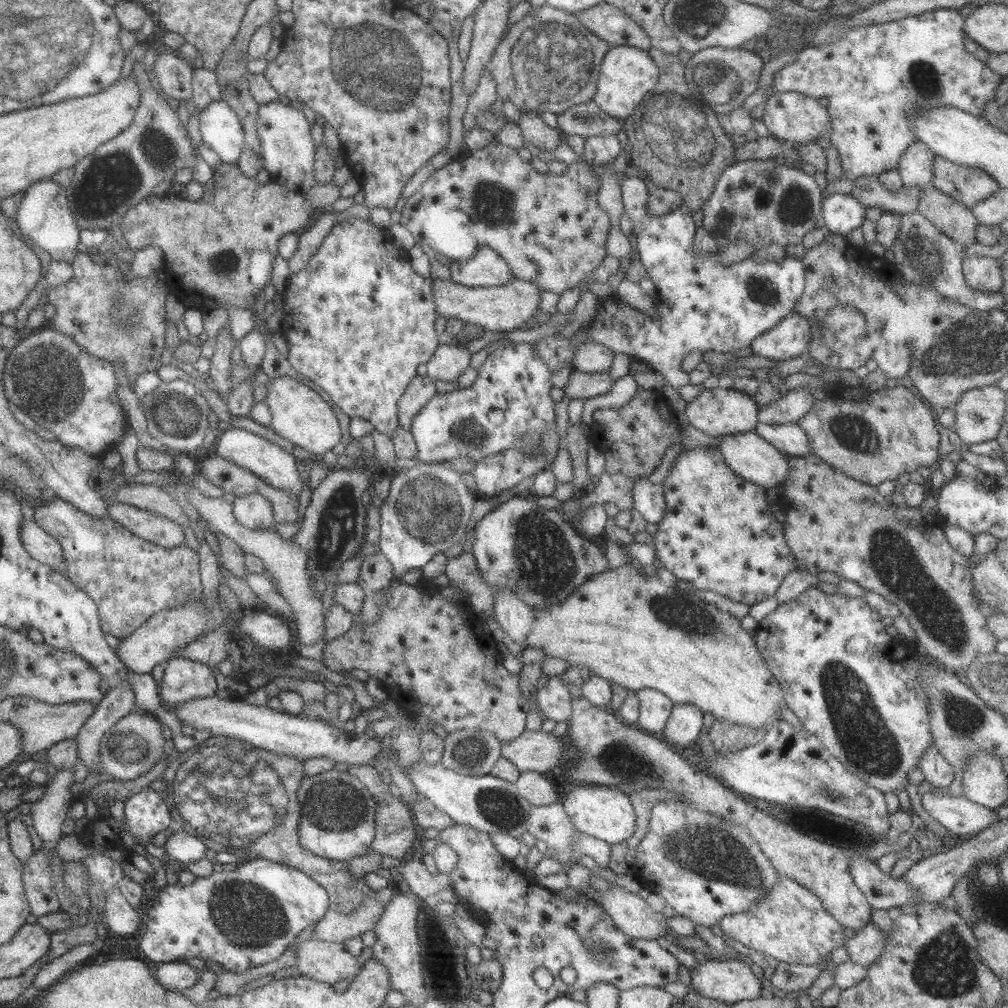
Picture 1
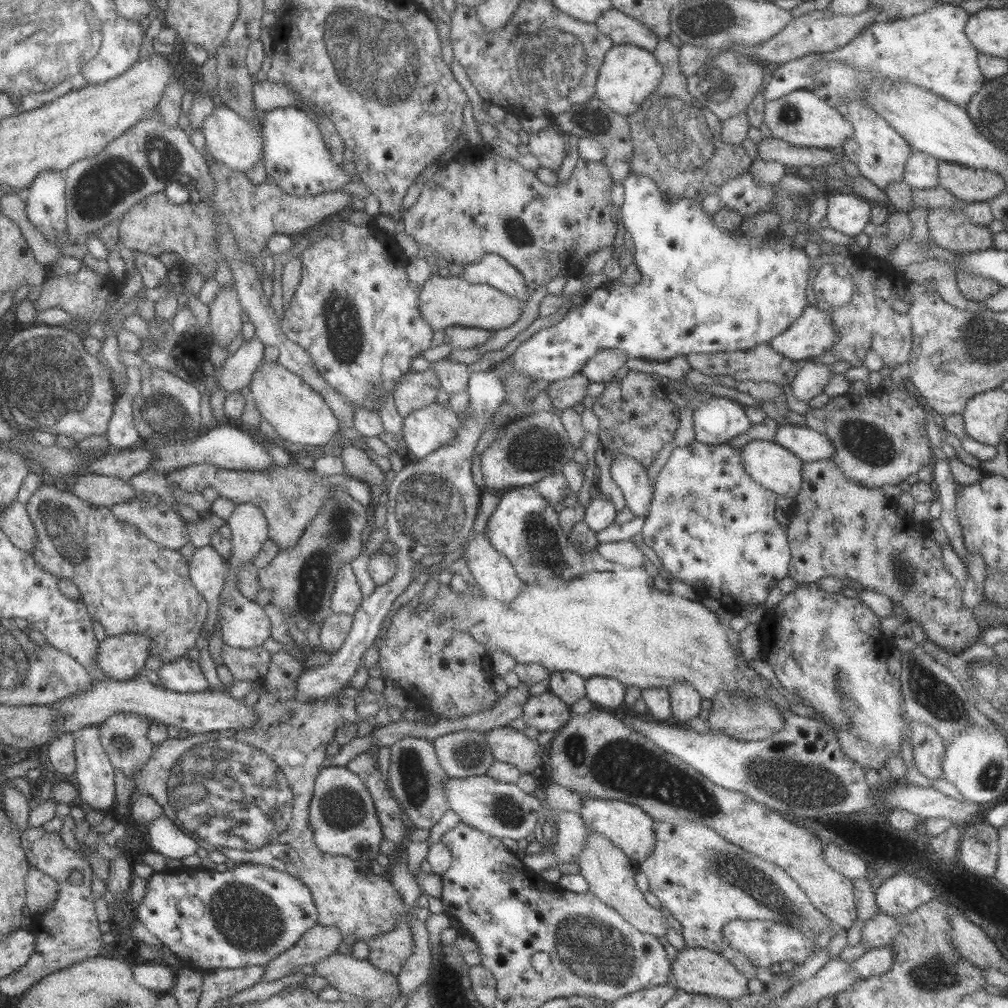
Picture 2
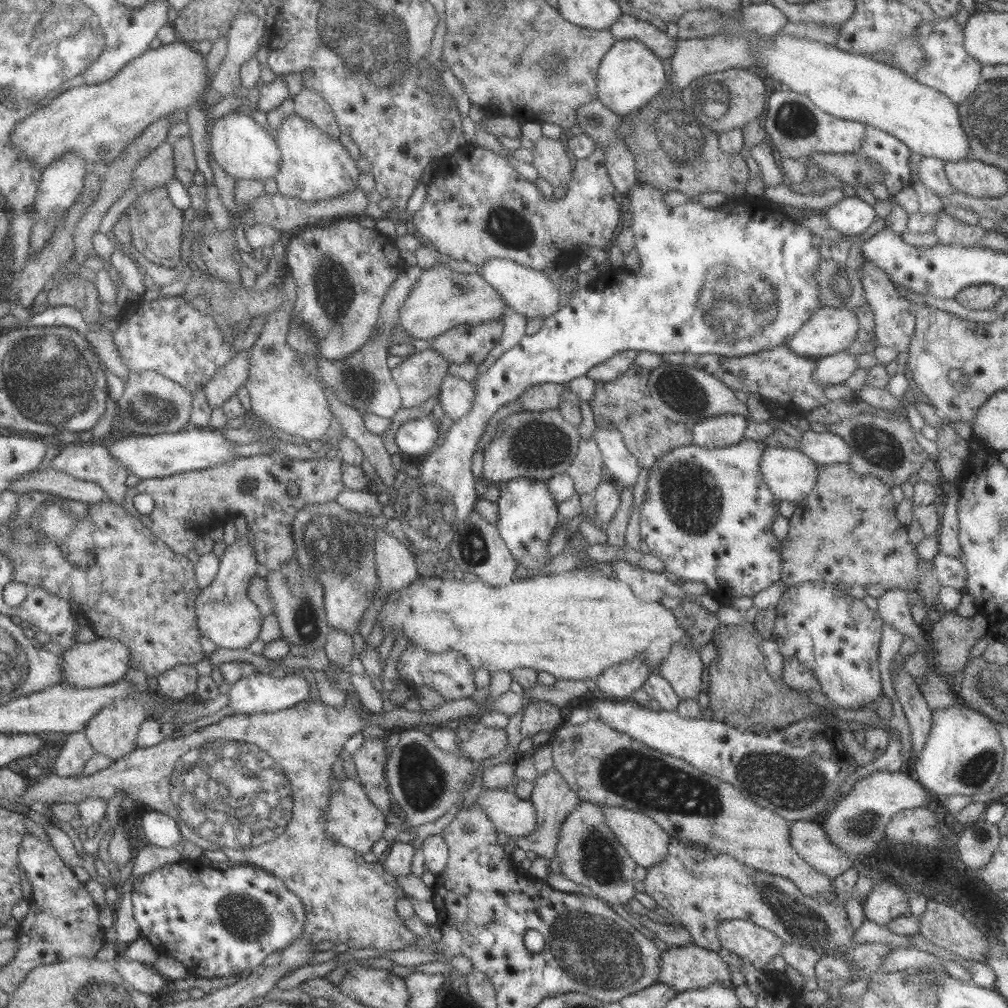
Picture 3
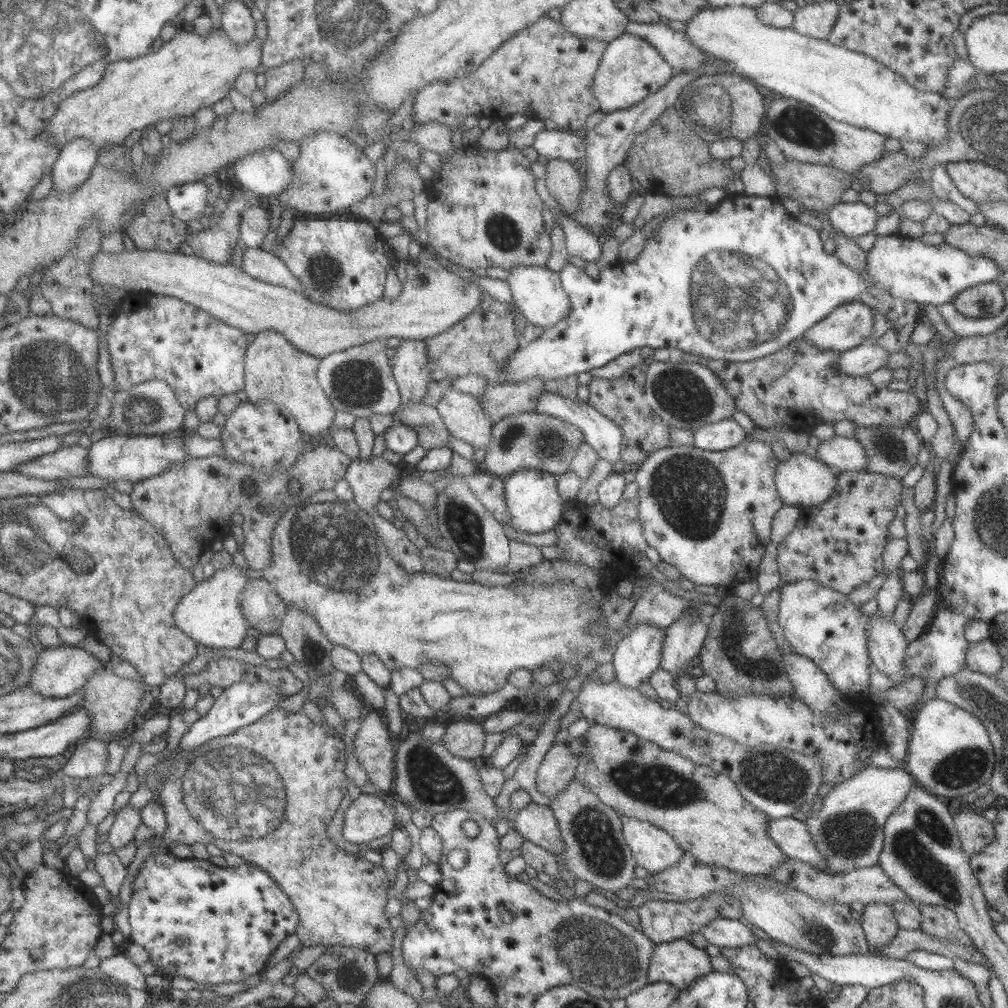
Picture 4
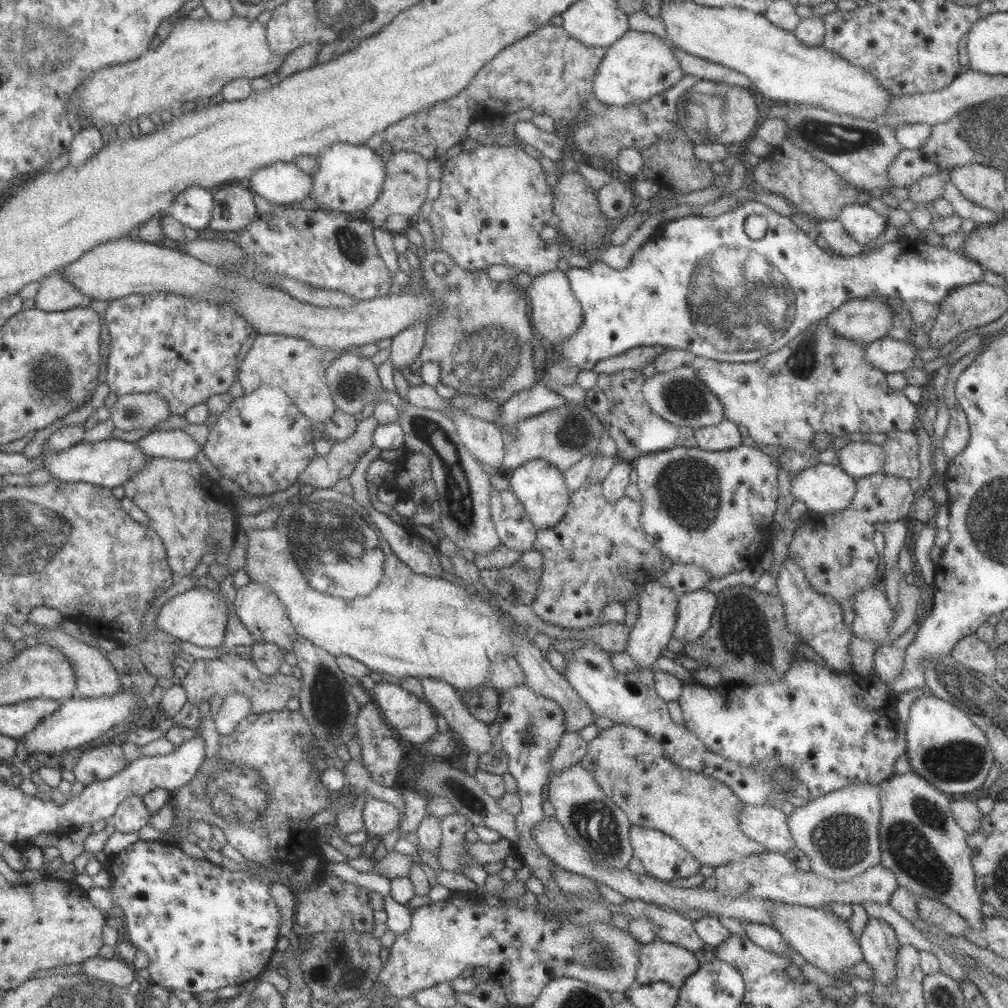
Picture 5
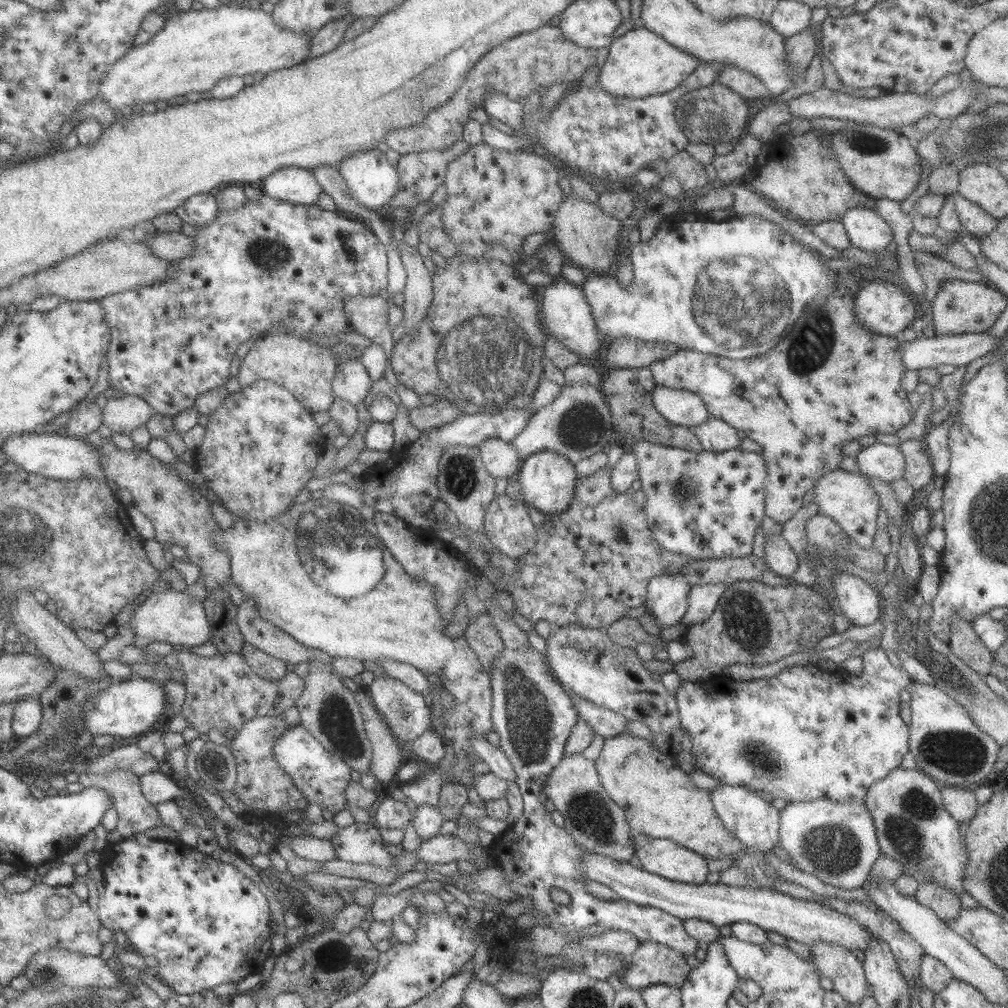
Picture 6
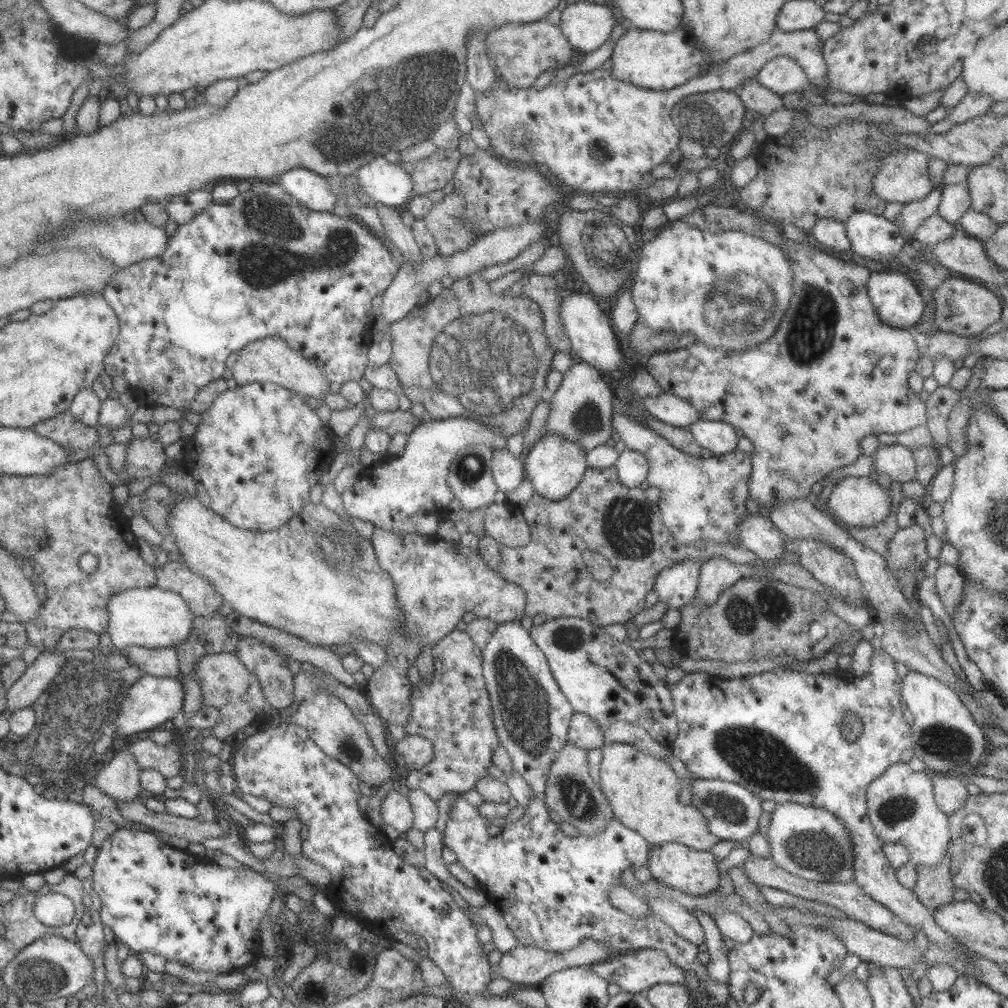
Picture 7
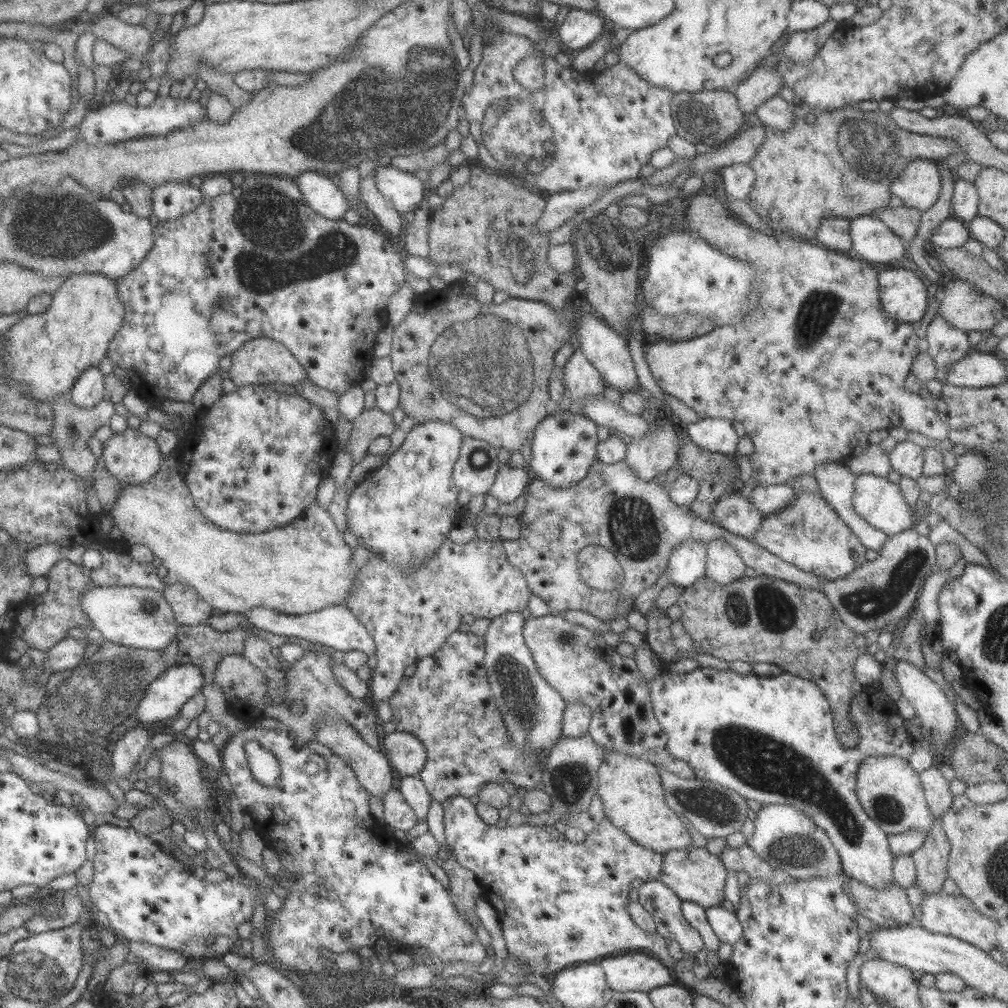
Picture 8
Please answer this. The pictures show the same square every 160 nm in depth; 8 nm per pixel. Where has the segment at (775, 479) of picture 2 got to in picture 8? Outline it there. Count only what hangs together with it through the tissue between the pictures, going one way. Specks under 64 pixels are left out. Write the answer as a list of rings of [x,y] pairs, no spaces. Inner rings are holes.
[[[875,474],[856,475],[851,505],[853,512],[857,512],[861,520],[884,533],[886,537],[893,537],[897,533],[914,528],[911,512],[899,491],[899,485],[891,483],[886,477],[875,476]]]

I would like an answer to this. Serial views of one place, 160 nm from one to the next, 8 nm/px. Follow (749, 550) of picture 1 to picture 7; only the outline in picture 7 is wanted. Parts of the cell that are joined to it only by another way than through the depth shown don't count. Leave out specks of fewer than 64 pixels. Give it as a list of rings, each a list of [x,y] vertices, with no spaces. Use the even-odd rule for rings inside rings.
[[[617,408],[612,413],[611,426],[625,446],[640,452],[649,461],[646,481],[649,487],[658,488],[657,506],[661,512],[661,522],[679,546],[689,546],[697,540],[741,546],[737,541],[737,524],[747,514],[745,502],[751,470],[749,454],[735,449],[709,458],[689,456],[669,444],[657,431]]]

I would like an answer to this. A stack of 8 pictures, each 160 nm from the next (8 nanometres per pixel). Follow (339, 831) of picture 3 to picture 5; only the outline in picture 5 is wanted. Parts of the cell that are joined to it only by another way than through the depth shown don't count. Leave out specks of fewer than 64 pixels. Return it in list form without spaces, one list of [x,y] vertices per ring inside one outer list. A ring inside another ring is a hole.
[[[367,799],[362,810],[363,830],[380,838],[400,823],[401,815],[396,806],[377,799]]]

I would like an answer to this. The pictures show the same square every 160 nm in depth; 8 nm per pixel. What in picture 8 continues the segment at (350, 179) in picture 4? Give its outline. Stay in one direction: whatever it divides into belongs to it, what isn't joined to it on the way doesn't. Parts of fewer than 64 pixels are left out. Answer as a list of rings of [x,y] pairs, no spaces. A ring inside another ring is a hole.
[[[390,165],[387,167],[375,168],[377,173],[373,176],[373,180],[376,182],[377,190],[387,199],[391,201],[393,208],[400,214],[414,211],[420,202],[426,198],[427,188],[422,184],[413,173],[402,172],[397,168],[393,168]]]

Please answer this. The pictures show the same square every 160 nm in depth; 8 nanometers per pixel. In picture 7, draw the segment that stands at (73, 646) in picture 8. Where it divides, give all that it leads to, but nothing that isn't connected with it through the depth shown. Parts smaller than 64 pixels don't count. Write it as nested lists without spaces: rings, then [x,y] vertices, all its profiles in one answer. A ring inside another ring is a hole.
[[[50,650],[41,651],[39,656],[35,658],[35,661],[30,666],[26,667],[21,676],[11,685],[6,697],[6,708],[3,714],[9,717],[9,714],[14,710],[29,707],[32,702],[45,690],[45,687],[55,678],[55,675],[61,670],[61,667],[65,665],[67,659],[63,657],[63,652],[51,652]]]

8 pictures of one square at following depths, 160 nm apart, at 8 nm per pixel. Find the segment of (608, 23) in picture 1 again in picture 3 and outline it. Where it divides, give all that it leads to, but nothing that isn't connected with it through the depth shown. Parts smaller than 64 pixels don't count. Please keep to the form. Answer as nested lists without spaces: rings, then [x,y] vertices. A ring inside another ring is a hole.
[[[622,14],[613,25],[609,26],[608,32],[615,41],[637,40],[645,44],[659,59],[671,57],[677,47],[677,38],[669,38],[665,31],[628,14]]]

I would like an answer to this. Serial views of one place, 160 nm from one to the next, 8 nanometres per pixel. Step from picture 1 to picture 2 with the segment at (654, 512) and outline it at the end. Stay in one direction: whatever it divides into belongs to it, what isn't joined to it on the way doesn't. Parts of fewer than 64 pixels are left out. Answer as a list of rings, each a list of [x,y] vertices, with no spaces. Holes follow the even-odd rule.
[[[619,455],[612,457],[610,476],[624,496],[625,507],[634,517],[645,520],[652,500],[653,480],[647,479],[645,467],[630,456]]]

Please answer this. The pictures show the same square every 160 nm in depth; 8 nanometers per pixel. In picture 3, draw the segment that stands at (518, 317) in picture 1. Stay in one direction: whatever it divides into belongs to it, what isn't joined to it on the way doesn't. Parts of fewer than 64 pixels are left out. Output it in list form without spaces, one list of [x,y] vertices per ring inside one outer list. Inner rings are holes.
[[[444,262],[435,263],[427,270],[421,269],[404,301],[398,311],[396,328],[421,340],[435,338],[461,323],[477,324],[502,318],[507,306],[479,272],[455,272]]]

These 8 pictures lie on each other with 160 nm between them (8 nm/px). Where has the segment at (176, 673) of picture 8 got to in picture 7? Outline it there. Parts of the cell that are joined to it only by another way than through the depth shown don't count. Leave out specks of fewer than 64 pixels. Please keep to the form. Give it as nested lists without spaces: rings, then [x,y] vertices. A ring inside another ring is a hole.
[[[144,674],[135,684],[132,684],[127,688],[125,698],[120,702],[118,712],[114,715],[113,724],[117,728],[114,733],[121,734],[121,736],[129,736],[129,734],[135,734],[137,732],[143,732],[143,730],[151,730],[159,724],[163,724],[166,720],[171,720],[174,716],[179,714],[180,708],[182,708],[182,702],[184,699],[184,688],[182,680],[167,676],[164,674]]]

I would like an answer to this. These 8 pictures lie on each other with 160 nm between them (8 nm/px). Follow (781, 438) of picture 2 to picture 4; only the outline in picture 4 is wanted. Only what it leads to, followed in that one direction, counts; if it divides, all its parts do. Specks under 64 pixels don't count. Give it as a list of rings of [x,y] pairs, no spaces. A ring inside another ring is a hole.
[[[835,435],[819,441],[815,450],[817,459],[830,466],[836,475],[847,470],[866,470],[866,452],[853,437]]]

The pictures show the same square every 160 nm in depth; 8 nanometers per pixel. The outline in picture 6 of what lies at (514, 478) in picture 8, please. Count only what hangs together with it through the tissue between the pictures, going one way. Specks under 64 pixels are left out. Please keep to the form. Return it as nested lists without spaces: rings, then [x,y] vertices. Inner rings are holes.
[[[488,438],[478,447],[484,469],[489,476],[505,478],[508,481],[517,476],[521,459],[518,457],[514,446],[497,438]]]

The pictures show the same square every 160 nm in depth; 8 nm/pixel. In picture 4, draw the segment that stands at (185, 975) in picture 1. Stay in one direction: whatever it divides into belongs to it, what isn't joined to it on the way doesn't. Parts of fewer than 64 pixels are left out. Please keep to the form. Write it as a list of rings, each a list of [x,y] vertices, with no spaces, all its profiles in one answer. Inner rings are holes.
[[[113,954],[100,960],[97,969],[107,977],[112,977],[117,983],[137,990],[147,989],[144,982],[145,976],[141,974],[138,966],[124,955]]]

